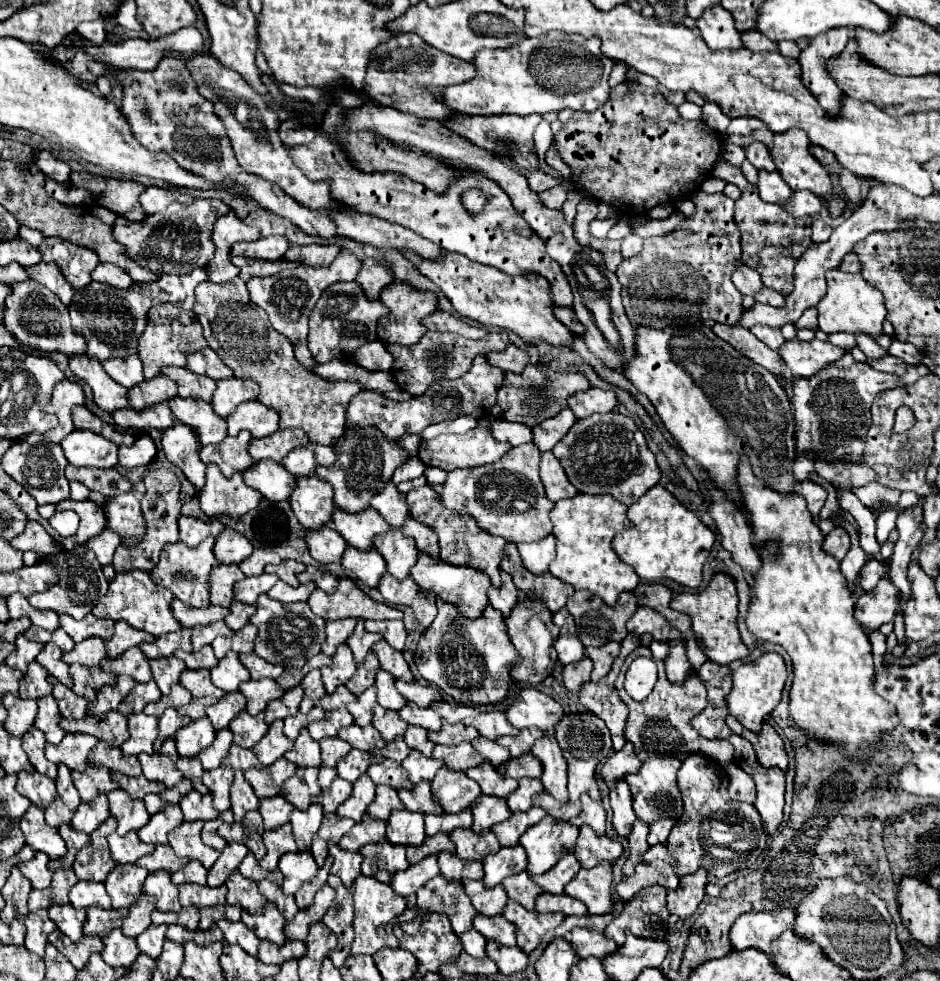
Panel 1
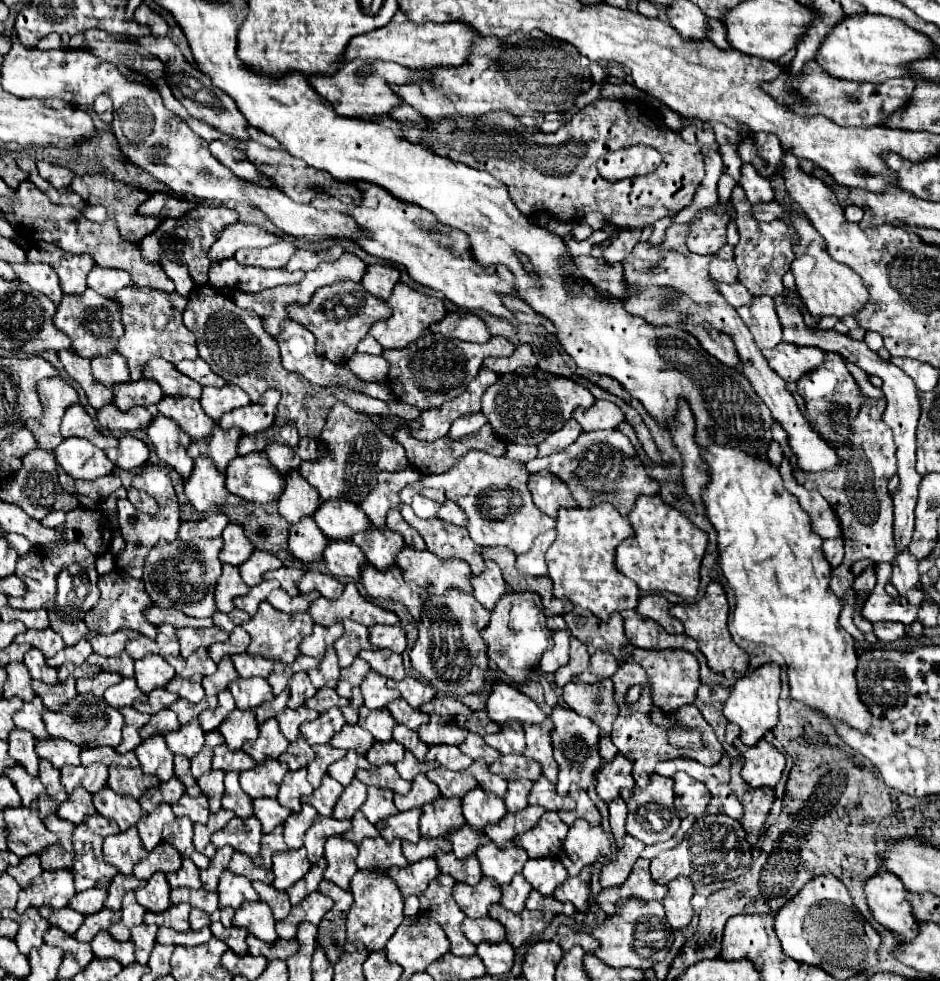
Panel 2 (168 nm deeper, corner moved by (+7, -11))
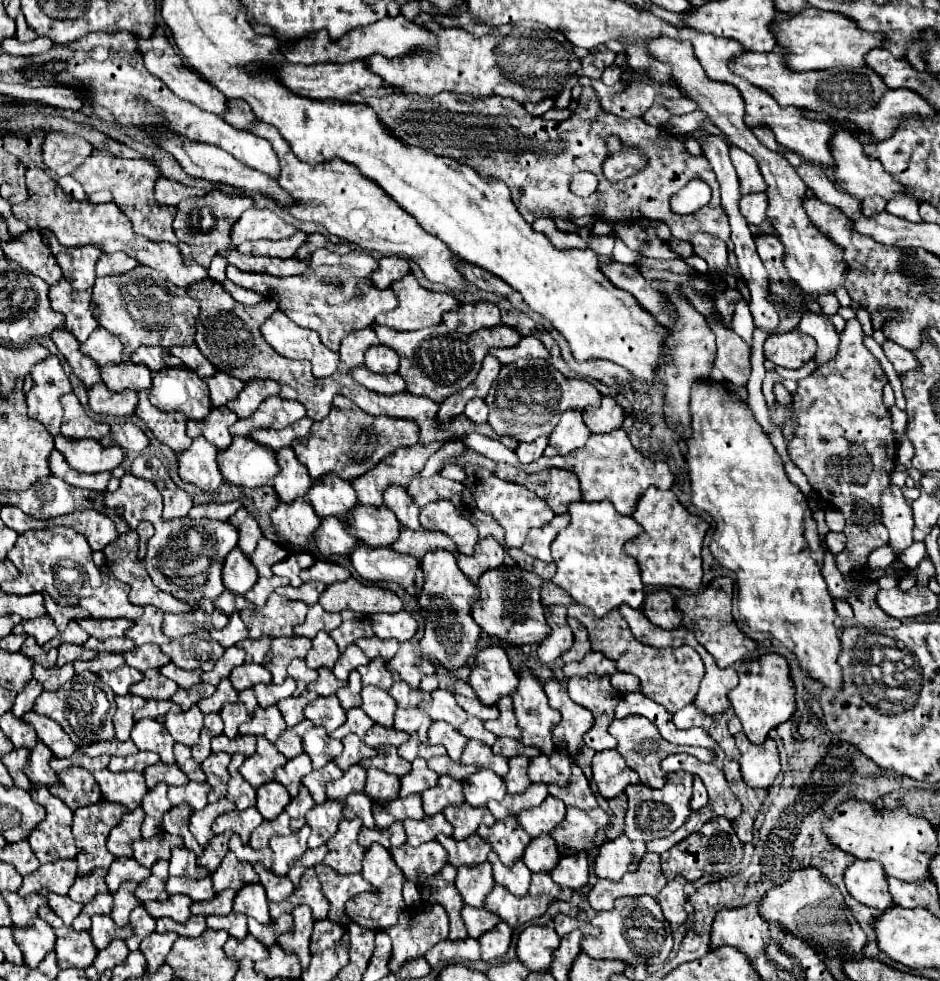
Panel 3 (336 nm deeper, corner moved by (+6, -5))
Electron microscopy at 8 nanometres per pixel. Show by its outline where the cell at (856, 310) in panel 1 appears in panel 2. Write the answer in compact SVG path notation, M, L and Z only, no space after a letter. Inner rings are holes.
M792 211L792 227L794 227L794 233L796 233L796 237L794 237L796 239L796 243L794 243L796 259L792 261L792 273L796 277L796 289L800 291L810 315L814 315L814 317L832 315L832 317L838 317L838 319L844 319L846 315L856 317L858 311L862 311L862 307L866 305L866 299L868 299L868 291L862 285L860 275L856 275L850 267L830 259L830 255L826 253L824 239L796 211Z

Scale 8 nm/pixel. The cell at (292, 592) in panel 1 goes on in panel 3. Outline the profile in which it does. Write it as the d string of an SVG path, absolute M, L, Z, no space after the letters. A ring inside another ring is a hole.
M311 581L311 583L303 583L301 587L291 587L291 585L287 585L287 587L279 587L279 589L275 589L279 595L283 595L283 597L287 597L287 599L293 599L293 601L303 601L305 605L313 605L313 603L317 603L319 601L319 595L325 591L327 587L323 585L323 583L315 583L315 581Z

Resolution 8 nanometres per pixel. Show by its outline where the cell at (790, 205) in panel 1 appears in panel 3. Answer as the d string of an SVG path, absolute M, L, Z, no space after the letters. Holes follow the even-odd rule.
M751 193L739 199L739 209L743 209L743 217L749 225L759 225L765 221L767 211L767 195L765 193Z

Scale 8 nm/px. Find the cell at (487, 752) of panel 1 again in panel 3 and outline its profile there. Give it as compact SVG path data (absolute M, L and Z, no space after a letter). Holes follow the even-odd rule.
M469 717L469 719L459 727L459 731L461 731L467 739L475 739L475 741L481 741L481 743L485 743L485 745L493 745L495 739L497 739L491 731L487 731L487 729L483 727L483 721L479 721L477 717Z

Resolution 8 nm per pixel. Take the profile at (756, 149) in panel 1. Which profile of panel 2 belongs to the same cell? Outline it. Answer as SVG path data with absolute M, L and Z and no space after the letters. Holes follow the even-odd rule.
M758 133L746 137L746 143L738 147L742 163L750 163L762 177L772 177L782 159L782 145L778 137L770 133Z

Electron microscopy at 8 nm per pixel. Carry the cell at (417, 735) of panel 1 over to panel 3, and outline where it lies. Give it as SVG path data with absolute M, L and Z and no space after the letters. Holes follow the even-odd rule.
M397 707L395 711L395 729L405 733L417 733L423 743L427 743L427 731L431 725L431 717L423 713L421 707Z

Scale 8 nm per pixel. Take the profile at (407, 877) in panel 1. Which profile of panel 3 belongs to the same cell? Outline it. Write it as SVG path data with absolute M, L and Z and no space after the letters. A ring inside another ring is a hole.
M429 841L419 847L401 845L399 849L391 849L391 855L405 873L405 879L417 885L435 875L447 863L447 851L439 841Z

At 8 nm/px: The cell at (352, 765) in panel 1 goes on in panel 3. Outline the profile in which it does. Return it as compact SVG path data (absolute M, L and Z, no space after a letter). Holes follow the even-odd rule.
M347 735L341 739L343 741L343 753L339 757L335 757L335 765L341 769L341 771L347 771L351 765L359 763L361 759L365 757L373 757L377 755L377 749L371 749L369 745L363 743L361 737L355 737L355 735Z

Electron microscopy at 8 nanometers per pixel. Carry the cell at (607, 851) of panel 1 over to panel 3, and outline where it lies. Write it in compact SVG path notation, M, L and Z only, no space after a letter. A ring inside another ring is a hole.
M567 807L565 819L551 831L551 837L557 843L559 855L589 851L593 847L593 837L597 829L603 829L607 823L609 815L601 807L589 811Z

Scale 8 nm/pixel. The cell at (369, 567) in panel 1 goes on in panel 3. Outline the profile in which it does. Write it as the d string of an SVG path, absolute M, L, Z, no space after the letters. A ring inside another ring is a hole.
M325 517L319 529L315 529L313 541L321 555L349 555L357 545L357 539L343 529L343 523L337 517Z

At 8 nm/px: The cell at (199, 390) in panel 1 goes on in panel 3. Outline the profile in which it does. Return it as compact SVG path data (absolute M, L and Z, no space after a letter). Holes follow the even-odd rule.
M143 347L143 349L135 349L135 353L131 353L133 363L143 363L153 373L157 373L159 369L163 369L167 365L165 359L167 359L167 353L159 347Z

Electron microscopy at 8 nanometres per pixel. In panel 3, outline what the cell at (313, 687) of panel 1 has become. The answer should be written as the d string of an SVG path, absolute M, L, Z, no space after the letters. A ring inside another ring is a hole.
M295 659L295 661L291 661L291 665L289 665L289 675L297 681L297 689L295 689L293 695L299 697L299 695L305 691L305 687L307 687L311 681L315 681L317 671L309 669L309 667L305 665L305 659Z

